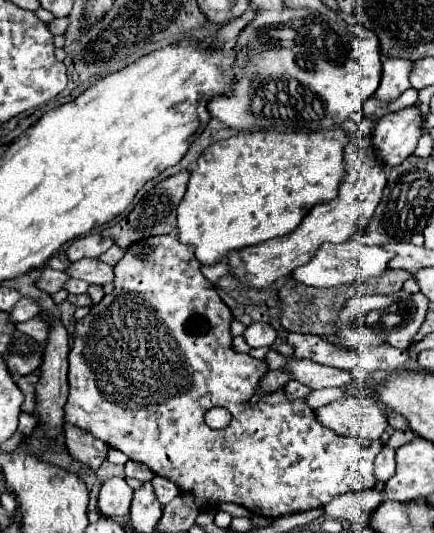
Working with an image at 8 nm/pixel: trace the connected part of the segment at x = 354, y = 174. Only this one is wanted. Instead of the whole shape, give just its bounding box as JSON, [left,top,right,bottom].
[228,112,388,288]

